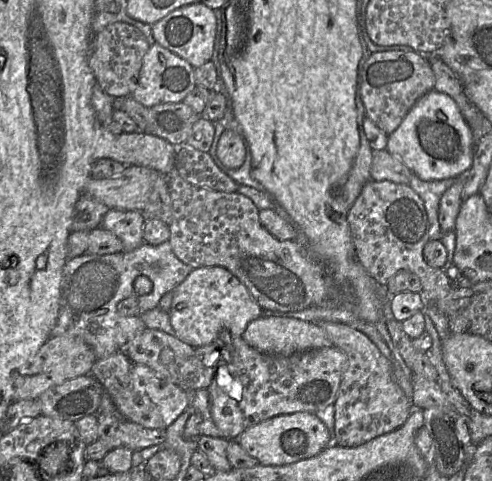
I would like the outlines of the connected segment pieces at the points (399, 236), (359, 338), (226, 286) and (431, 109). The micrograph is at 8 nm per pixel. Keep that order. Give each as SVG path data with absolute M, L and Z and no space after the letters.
M369 181L348 212L348 222L357 257L377 283L387 285L397 272L409 271L420 279L424 300L435 305L453 288L445 269L433 268L424 259L424 246L430 240L428 215L422 199L409 184Z
M319 322L333 346L342 350L347 356L347 368L343 374L335 406L334 441L341 447L360 446L376 437L388 434L400 428L410 416L414 407L393 377L390 361L379 348L362 332L336 322Z
M203 266L193 268L192 271L189 273L189 275L172 292L173 292L173 299L168 314L171 325L174 331L176 332L175 336L179 340L191 345L194 348L213 343L218 339L219 334L223 330L228 330L233 337L242 336L248 324L251 321L261 317L263 313L263 309L254 300L247 287L234 274L232 274L229 270L227 270L222 266Z
M431 90L415 103L399 127L388 136L386 149L421 180L435 181L467 174L473 163L475 139L456 102L445 93Z

